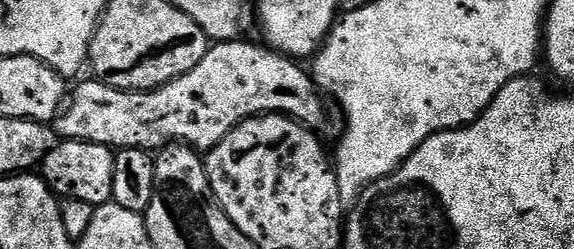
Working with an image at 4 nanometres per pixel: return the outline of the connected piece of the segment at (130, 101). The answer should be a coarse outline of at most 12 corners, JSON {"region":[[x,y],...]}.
{"region":[[213,43],[192,72],[131,92],[82,82],[62,140],[209,152],[259,114],[332,133],[295,59]]}

